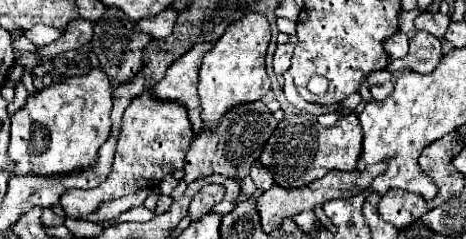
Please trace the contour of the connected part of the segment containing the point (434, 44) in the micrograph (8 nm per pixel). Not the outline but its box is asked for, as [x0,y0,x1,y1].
[386,32,442,74]

